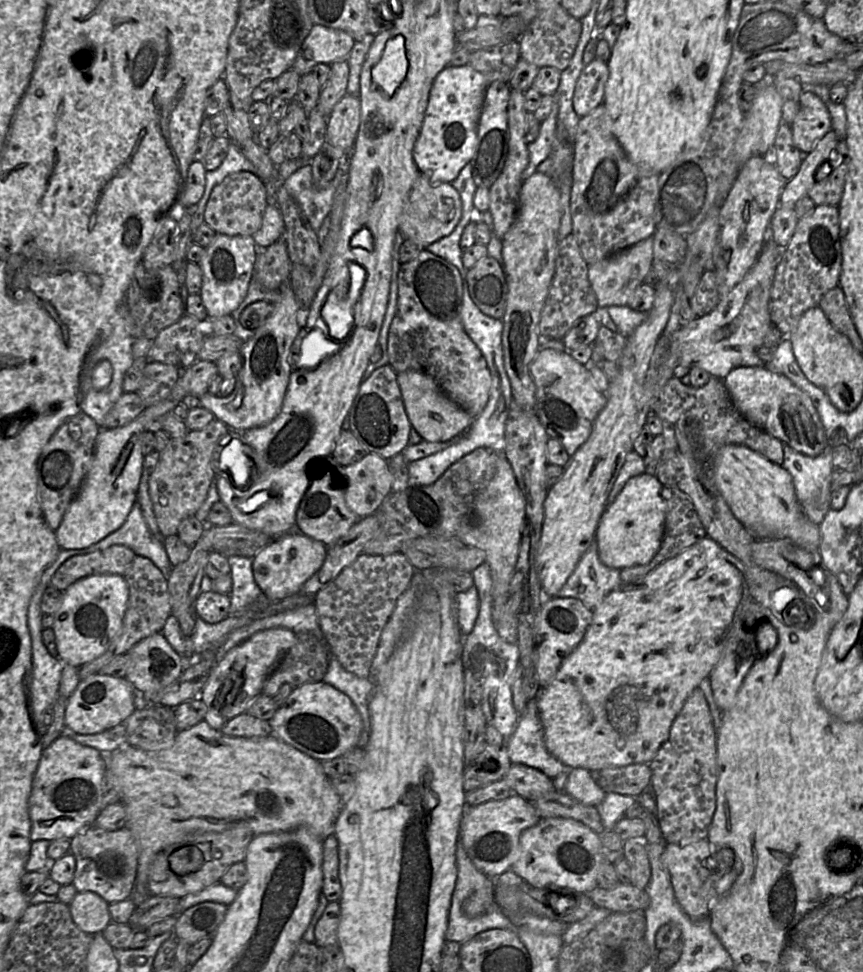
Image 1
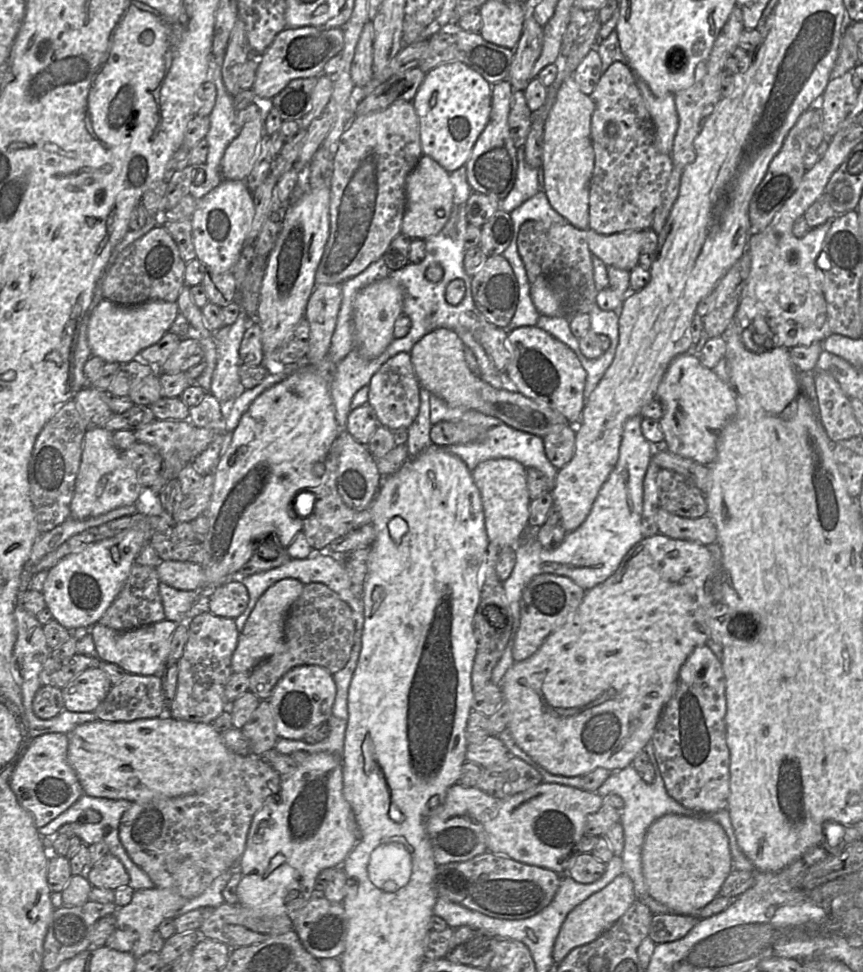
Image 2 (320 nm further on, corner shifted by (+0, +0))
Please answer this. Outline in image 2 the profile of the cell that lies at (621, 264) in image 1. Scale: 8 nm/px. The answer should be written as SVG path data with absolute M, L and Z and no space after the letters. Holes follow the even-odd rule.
M588 228L586 232L589 250L606 266L630 272L639 264L641 247L647 230L603 235Z

